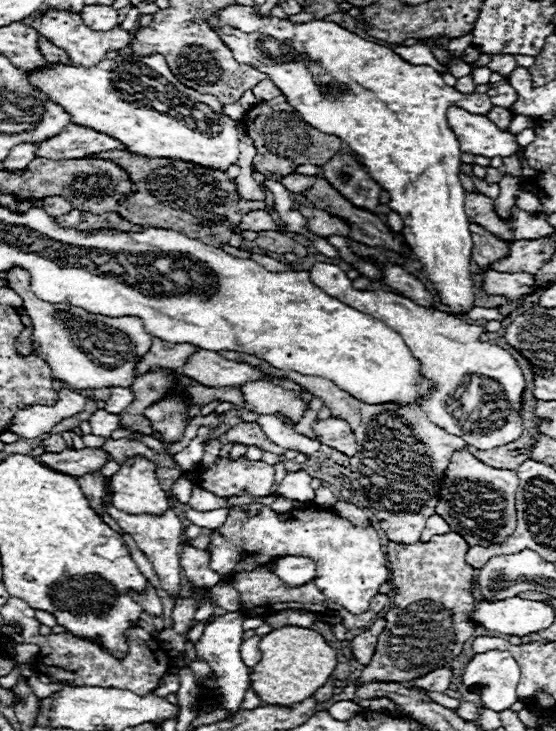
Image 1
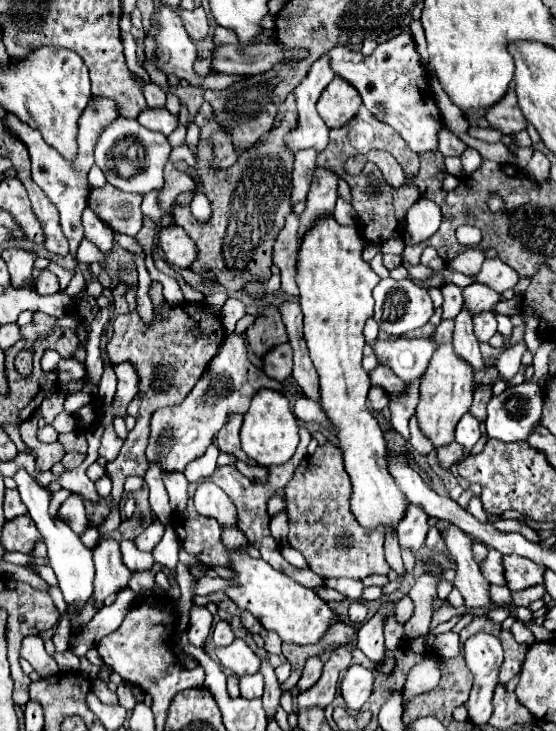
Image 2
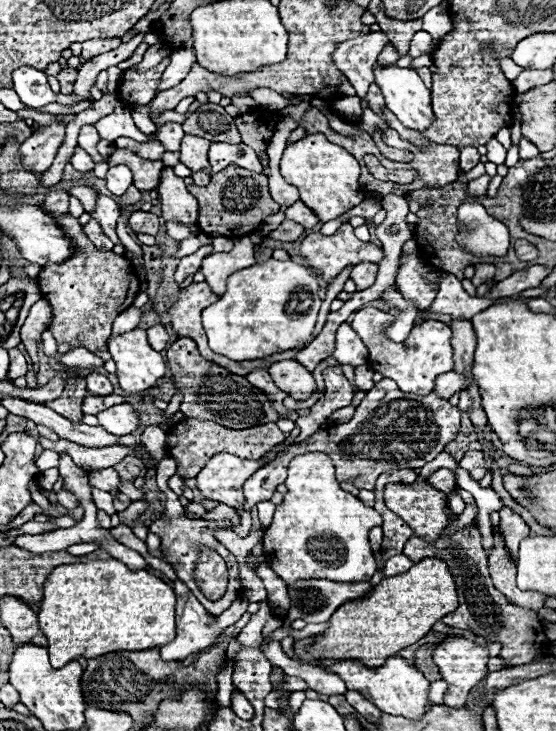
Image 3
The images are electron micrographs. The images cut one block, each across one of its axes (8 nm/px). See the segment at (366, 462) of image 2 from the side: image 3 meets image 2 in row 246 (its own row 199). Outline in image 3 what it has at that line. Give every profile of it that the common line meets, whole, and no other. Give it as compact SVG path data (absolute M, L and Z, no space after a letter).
M310 134L290 144L280 160L280 172L288 184L300 190L300 200L304 200L304 204L308 204L308 208L320 216L320 222L336 220L362 202L358 160L344 148L328 142L322 134Z

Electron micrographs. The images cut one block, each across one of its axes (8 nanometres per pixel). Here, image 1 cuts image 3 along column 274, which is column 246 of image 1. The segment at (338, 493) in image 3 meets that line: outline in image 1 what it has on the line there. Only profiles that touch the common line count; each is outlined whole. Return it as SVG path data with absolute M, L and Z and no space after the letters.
M302 504L294 508L288 514L276 514L270 506L262 506L258 514L250 516L242 508L230 508L226 522L216 528L210 536L208 544L208 554L210 554L210 566L214 572L218 572L224 580L232 580L234 574L238 572L250 572L258 566L264 566L272 562L278 556L306 556L312 558L316 564L316 588L324 592L324 596L330 602L336 602L344 606L352 614L364 614L368 610L370 600L378 594L380 584L388 582L388 568L386 568L386 554L382 552L380 536L372 524L368 526L354 526L346 518L338 516L336 512L328 510L316 510L316 504Z

